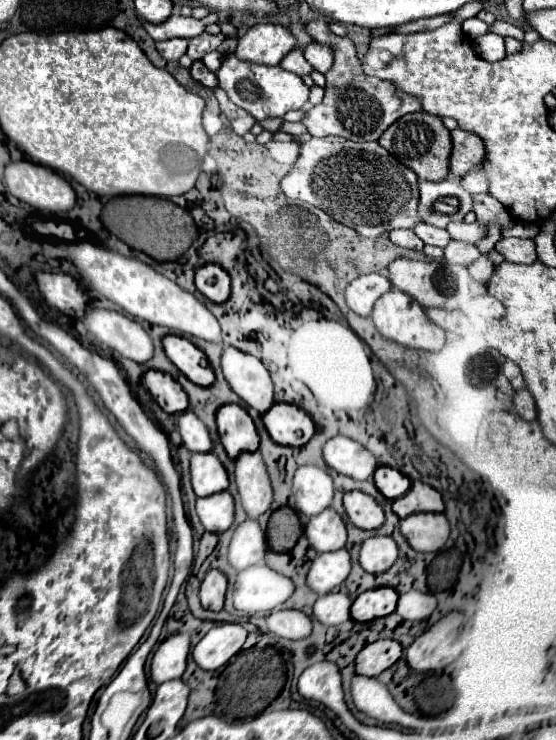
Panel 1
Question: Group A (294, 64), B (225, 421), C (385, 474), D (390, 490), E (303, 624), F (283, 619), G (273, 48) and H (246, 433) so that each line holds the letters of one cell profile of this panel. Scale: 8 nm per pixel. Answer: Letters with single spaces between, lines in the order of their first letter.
A
B H
C D
E F
G

